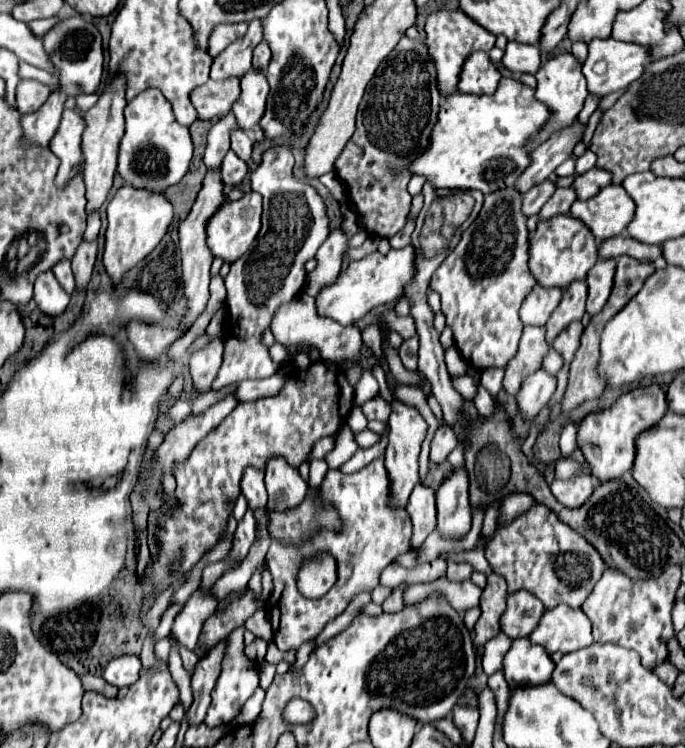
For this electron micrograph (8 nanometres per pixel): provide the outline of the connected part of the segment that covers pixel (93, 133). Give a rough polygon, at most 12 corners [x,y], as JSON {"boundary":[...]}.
{"boundary":[[115,78],[85,112],[87,214],[113,186],[125,82]]}

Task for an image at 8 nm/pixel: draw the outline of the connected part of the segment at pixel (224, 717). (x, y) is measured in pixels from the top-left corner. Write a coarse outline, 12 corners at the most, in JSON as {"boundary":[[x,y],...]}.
{"boundary":[[245,627],[224,640],[227,654],[211,706],[209,728],[227,726],[259,686],[247,660]]}

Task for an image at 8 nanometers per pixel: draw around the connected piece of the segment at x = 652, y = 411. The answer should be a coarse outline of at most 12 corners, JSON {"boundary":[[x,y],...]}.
{"boundary":[[637,386],[577,426],[599,482],[621,478],[635,436],[667,412],[661,386]]}

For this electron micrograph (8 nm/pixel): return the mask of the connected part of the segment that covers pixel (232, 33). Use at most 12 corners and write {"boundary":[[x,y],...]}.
{"boundary":[[247,22],[221,24],[209,36],[209,56],[215,58],[241,38]]}

